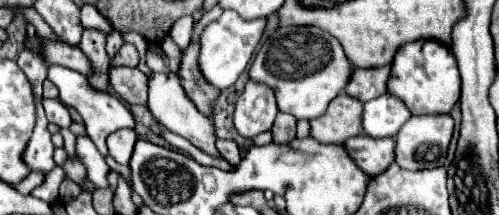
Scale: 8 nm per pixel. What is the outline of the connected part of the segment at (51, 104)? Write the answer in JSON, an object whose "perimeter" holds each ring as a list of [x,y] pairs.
{"perimeter":[[[43,99],[43,107],[45,107],[49,123],[59,125],[61,129],[65,129],[65,127],[71,125],[69,111],[67,111],[67,107],[59,99]]]}

